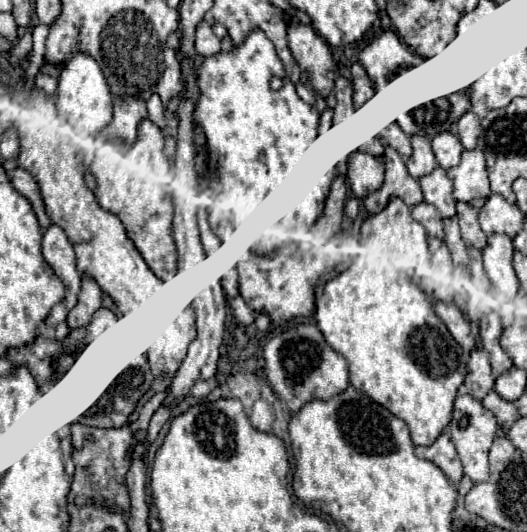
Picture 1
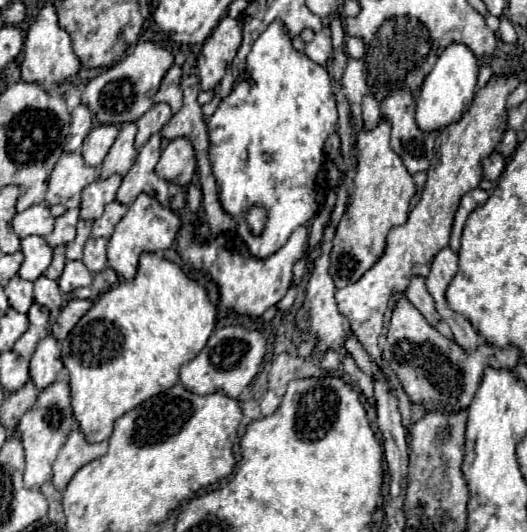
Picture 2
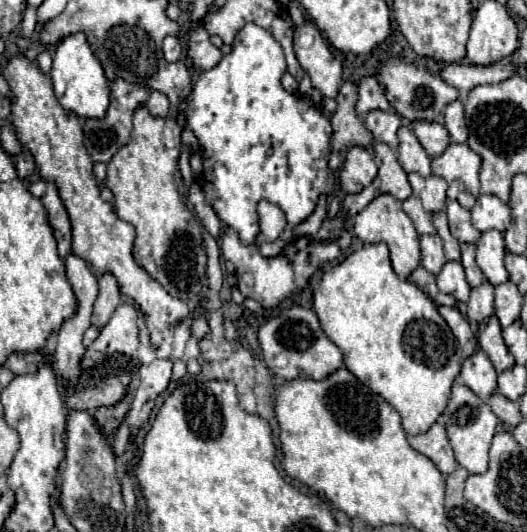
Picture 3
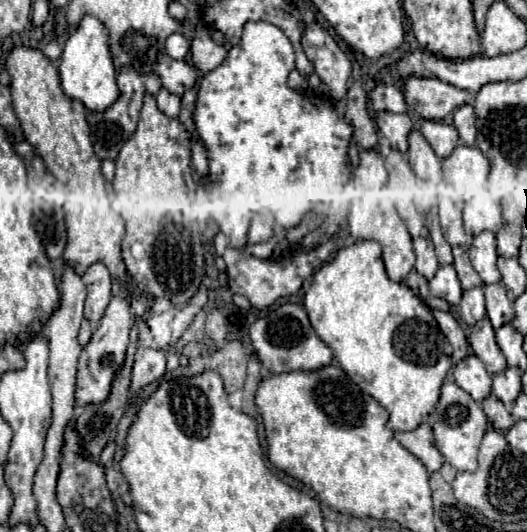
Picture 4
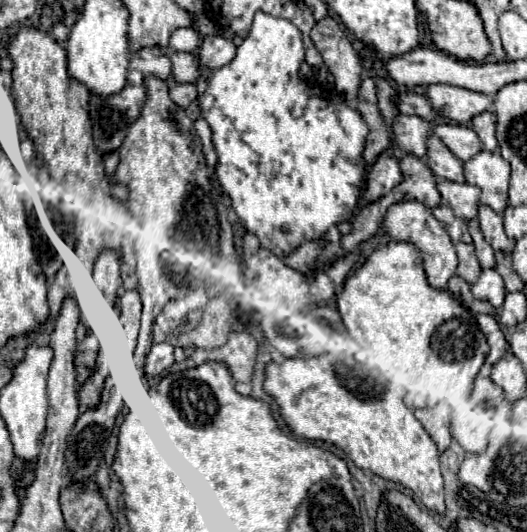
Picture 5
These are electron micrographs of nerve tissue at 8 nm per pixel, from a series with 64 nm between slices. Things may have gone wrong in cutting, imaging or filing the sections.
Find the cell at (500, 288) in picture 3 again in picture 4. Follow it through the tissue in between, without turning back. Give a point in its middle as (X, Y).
(498, 309)

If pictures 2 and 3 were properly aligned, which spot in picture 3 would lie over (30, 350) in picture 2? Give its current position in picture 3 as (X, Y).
(495, 362)

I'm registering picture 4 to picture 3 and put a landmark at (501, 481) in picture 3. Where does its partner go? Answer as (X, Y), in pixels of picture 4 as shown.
(492, 481)

